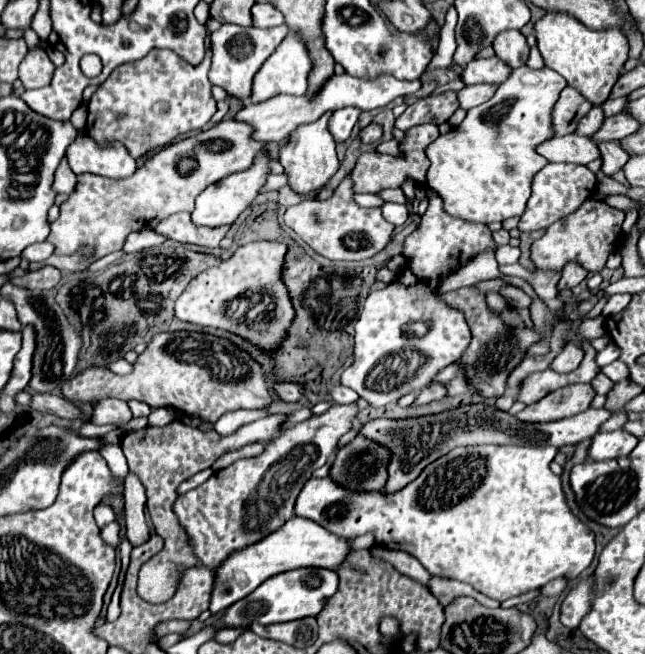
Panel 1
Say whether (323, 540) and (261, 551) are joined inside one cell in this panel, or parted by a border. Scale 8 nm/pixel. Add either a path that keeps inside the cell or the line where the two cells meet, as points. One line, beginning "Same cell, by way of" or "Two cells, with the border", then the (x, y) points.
Same cell, by way of (298, 541)

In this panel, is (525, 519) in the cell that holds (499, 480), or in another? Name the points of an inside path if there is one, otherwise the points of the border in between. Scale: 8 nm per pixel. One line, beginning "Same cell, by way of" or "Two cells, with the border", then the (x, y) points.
Same cell, by way of (514, 499)

